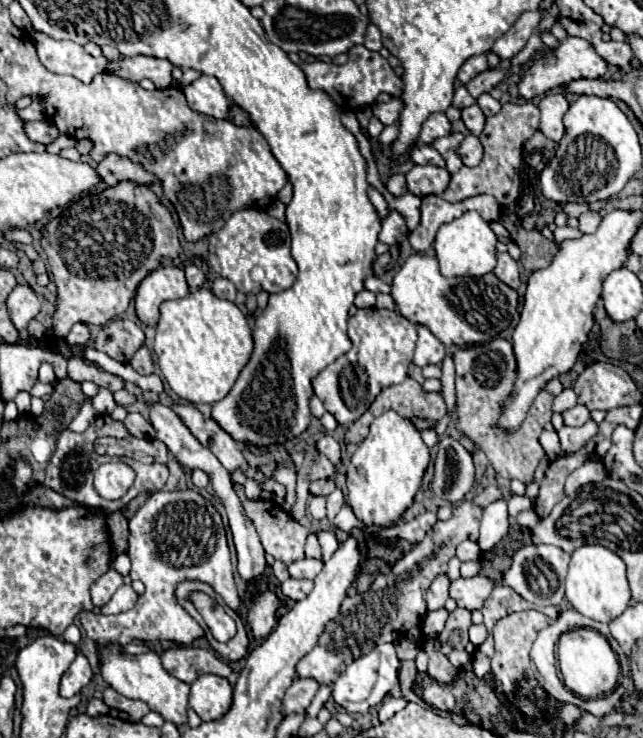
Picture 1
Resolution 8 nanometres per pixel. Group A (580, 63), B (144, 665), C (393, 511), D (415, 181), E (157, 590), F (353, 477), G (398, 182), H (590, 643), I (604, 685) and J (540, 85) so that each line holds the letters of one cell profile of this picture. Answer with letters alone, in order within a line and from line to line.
A J
B
C F
D
E
G
H I

